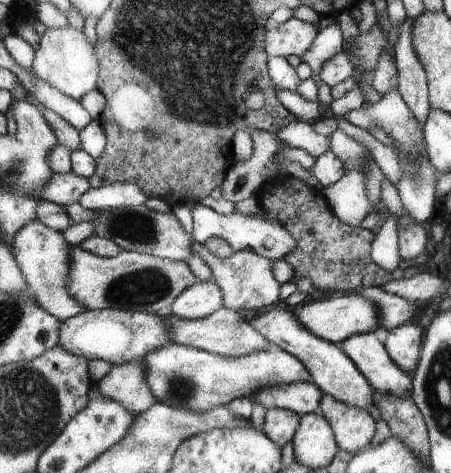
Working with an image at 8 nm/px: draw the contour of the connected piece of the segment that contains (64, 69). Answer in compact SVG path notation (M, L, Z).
M70 23L65 28L48 28L41 36L33 63L33 71L46 82L50 82L64 95L81 102L81 99L98 86L99 57L84 30L73 28Z

